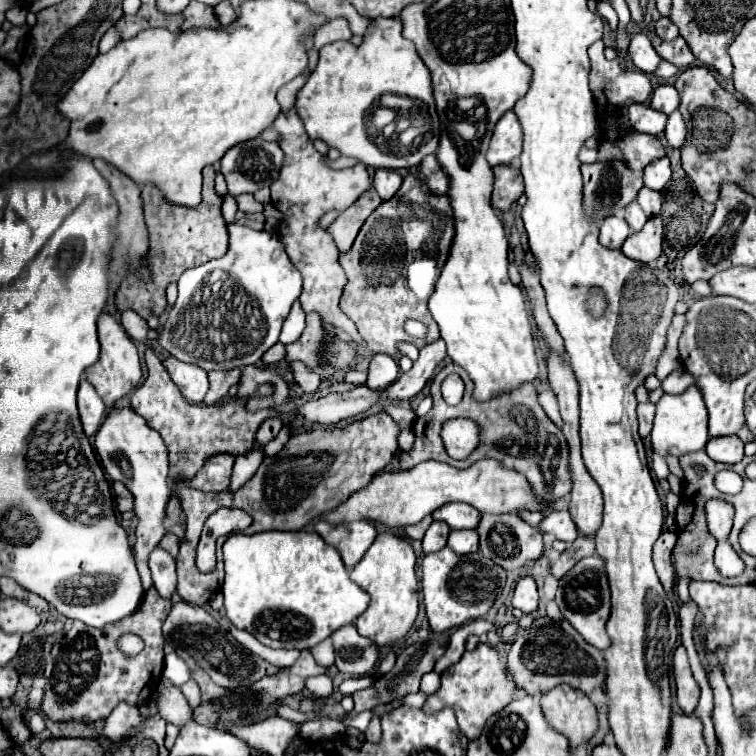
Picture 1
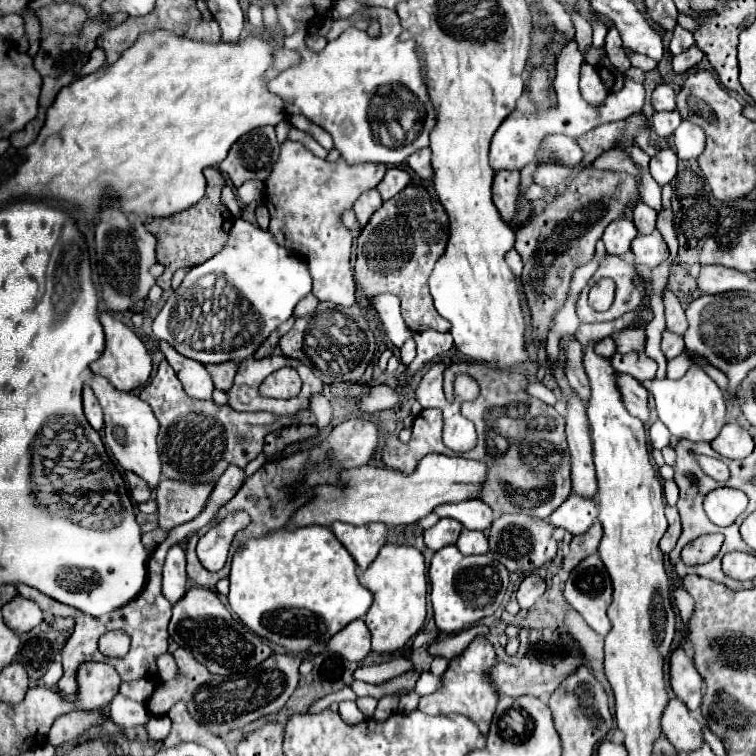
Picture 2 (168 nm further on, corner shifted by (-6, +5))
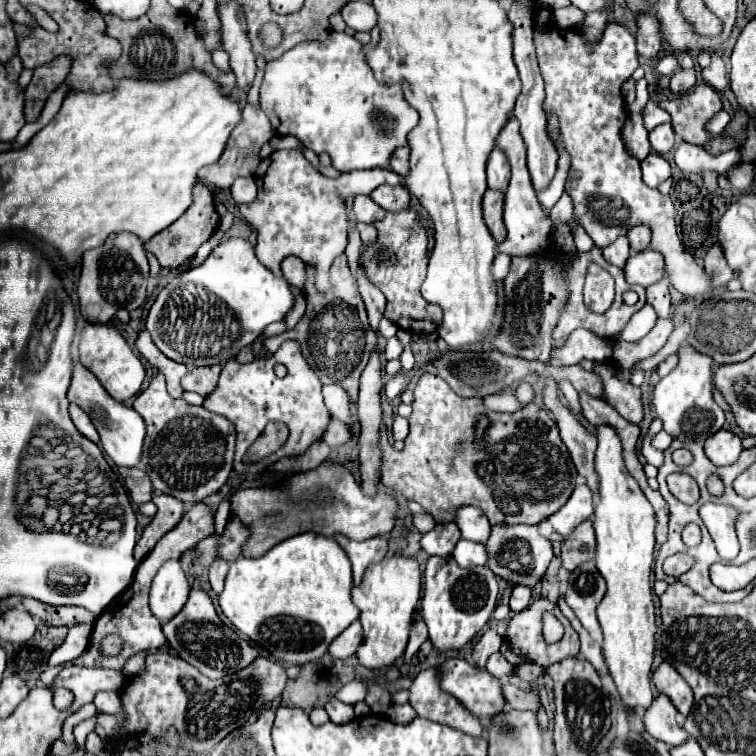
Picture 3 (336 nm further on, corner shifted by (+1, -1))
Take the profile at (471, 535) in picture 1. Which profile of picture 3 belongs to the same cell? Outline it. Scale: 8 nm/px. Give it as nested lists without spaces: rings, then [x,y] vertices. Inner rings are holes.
[[[460,539],[456,543],[456,549],[452,553],[452,557],[456,559],[456,563],[460,567],[474,567],[474,565],[484,565],[486,563],[486,547],[476,543],[476,541],[468,541],[468,539]]]

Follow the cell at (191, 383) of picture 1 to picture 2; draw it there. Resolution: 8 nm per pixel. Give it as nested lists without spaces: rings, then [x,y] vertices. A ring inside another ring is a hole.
[[[159,341],[159,349],[165,355],[165,359],[169,361],[169,365],[175,369],[175,373],[177,373],[179,381],[183,383],[183,389],[189,397],[211,399],[213,381],[205,369],[205,365],[179,355],[173,347],[167,345],[167,341]]]

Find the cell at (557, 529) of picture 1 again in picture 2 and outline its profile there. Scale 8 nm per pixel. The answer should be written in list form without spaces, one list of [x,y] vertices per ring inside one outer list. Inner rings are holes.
[[[573,493],[561,507],[553,511],[549,521],[555,527],[563,527],[573,535],[581,535],[593,525],[593,521],[597,519],[597,513],[599,509],[593,499],[585,499]]]

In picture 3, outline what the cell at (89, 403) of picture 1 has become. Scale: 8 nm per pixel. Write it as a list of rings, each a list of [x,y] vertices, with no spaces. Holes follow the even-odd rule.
[[[70,403],[70,417],[72,417],[76,429],[78,429],[84,437],[88,437],[90,441],[98,443],[98,431],[94,429],[90,417],[88,417],[88,415],[86,415],[86,413],[76,405],[76,403]]]

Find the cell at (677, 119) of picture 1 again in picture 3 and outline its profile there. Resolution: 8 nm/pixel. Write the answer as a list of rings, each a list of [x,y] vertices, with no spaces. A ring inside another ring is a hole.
[[[680,141],[674,151],[674,163],[678,169],[688,171],[688,173],[700,173],[702,169],[708,169],[708,171],[718,171],[718,175],[720,175],[720,173],[728,171],[732,165],[742,163],[742,157],[740,157],[738,149],[714,157],[698,145]]]

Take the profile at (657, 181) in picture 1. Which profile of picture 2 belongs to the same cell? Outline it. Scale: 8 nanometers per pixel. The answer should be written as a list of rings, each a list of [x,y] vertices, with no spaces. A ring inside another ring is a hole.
[[[665,147],[665,149],[659,149],[653,157],[651,157],[651,163],[649,163],[649,171],[653,175],[653,179],[663,187],[665,183],[669,183],[675,173],[677,173],[677,155]]]

